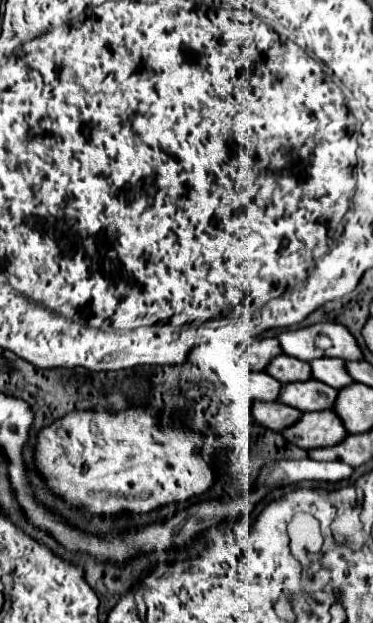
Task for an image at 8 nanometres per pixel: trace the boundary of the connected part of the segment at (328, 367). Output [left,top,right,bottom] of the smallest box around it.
[311,359,353,389]

